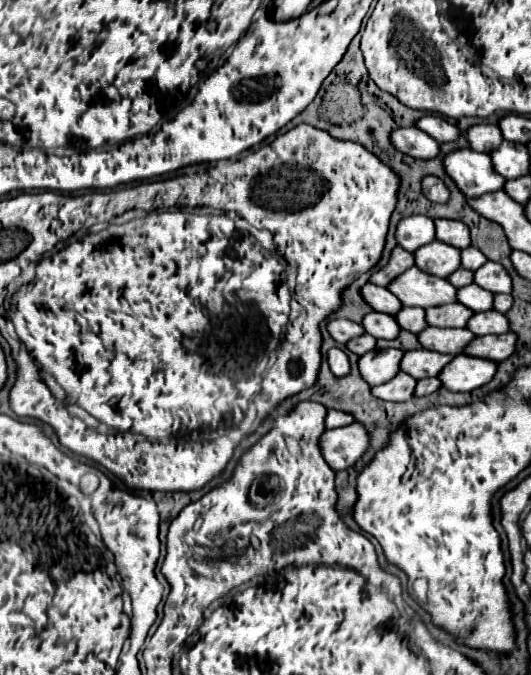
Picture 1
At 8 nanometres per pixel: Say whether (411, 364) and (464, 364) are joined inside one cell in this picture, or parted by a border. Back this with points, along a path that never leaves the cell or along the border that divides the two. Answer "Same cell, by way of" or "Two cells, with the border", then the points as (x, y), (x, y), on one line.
Two cells, with the border (438, 377), (438, 375), (440, 375), (440, 373), (448, 366), (448, 363), (452, 362), (452, 359), (454, 359), (455, 356)

